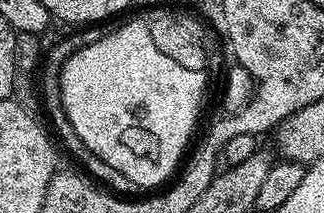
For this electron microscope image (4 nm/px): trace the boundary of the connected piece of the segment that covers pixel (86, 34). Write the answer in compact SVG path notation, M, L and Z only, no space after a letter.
M102 21L92 25L85 25L80 29L74 30L77 31L74 35L63 36L50 51L48 48L48 50L44 52L43 66L39 71L39 76L41 75L41 99L45 102L45 111L49 114L50 121L53 122L51 131L55 136L56 142L60 144L62 148L65 146L66 149L86 167L84 170L88 172L98 184L104 185L112 194L118 197L133 197L136 196L139 191L135 185L135 181L130 181L126 175L119 173L119 169L111 169L111 165L107 165L107 161L95 157L95 153L91 153L91 149L87 149L87 145L83 145L83 141L79 141L79 133L75 133L75 129L71 129L71 121L67 121L67 113L61 104L61 80L59 78L59 72L63 64L79 49L83 49L95 41L103 41L103 37L111 37L111 33L115 33L117 29L118 24L113 21Z

